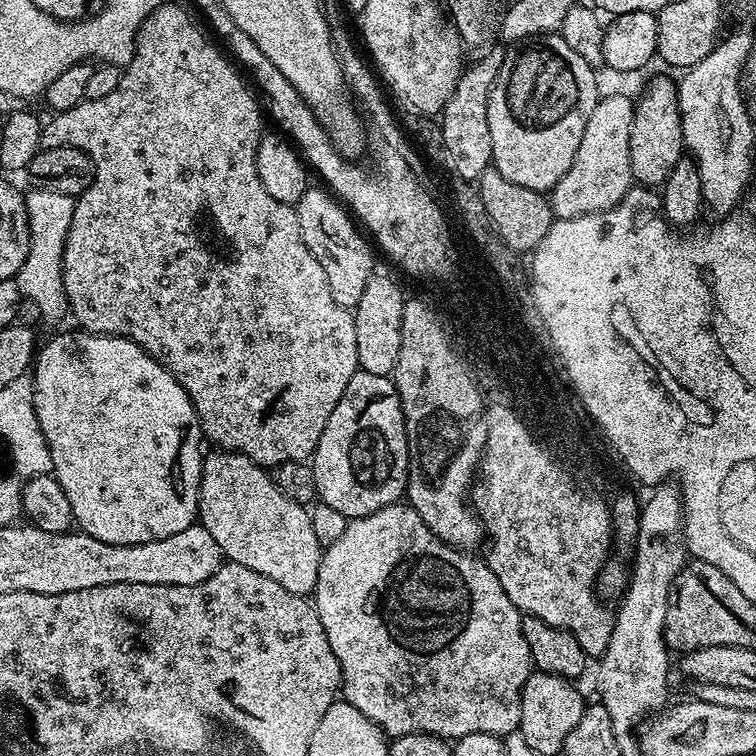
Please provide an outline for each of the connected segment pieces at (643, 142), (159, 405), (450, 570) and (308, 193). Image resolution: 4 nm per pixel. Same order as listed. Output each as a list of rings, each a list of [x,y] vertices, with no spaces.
[[[656,76],[645,86],[640,100],[638,96],[634,104],[634,122],[630,126],[630,166],[633,181],[640,186],[664,185],[670,170],[674,170],[685,150],[677,81],[668,76]]]
[[[83,330],[75,331],[68,332],[65,336],[62,336],[63,334],[53,335],[50,339],[53,340],[45,348],[43,345],[39,349],[34,360],[38,426],[46,438],[52,455],[55,478],[62,486],[62,490],[66,490],[66,498],[70,498],[73,521],[78,525],[79,531],[107,544],[145,544],[162,538],[170,538],[170,534],[178,534],[178,530],[186,530],[198,520],[202,467],[200,420],[196,416],[196,411],[186,390],[182,390],[179,382],[157,360],[152,356],[147,356],[133,340],[127,340],[121,336],[95,336],[92,332]]]
[[[407,502],[374,510],[374,514],[369,516],[349,519],[338,542],[323,549],[318,566],[318,582],[314,589],[314,603],[322,622],[322,630],[326,630],[326,638],[330,638],[330,650],[334,650],[334,658],[338,658],[343,699],[354,706],[354,710],[360,710],[366,718],[374,721],[389,737],[425,732],[455,742],[470,734],[490,734],[505,738],[519,729],[522,714],[520,695],[526,678],[534,670],[530,646],[526,646],[526,638],[522,634],[522,613],[514,606],[514,602],[510,602],[510,598],[506,598],[502,582],[498,582],[487,563],[483,559],[471,560],[468,556],[471,555],[467,551],[451,548],[446,541],[439,540]]]
[[[310,186],[295,204],[298,226],[302,230],[306,246],[310,246],[310,254],[314,254],[314,258],[322,262],[322,270],[326,270],[326,282],[330,282],[330,294],[334,294],[334,302],[338,302],[338,306],[352,310],[359,303],[362,292],[366,290],[369,280],[374,275],[373,249],[363,235],[360,237],[356,233],[357,225],[353,217],[323,187],[320,188]]]

